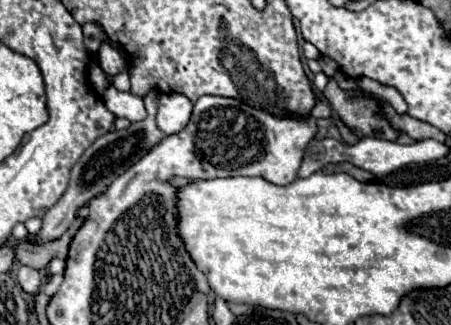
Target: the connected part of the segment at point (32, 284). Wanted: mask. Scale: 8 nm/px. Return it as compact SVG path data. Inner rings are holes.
M20 266L16 272L16 278L18 278L18 284L22 286L22 290L28 294L36 294L42 286L42 272L28 268L28 266Z

